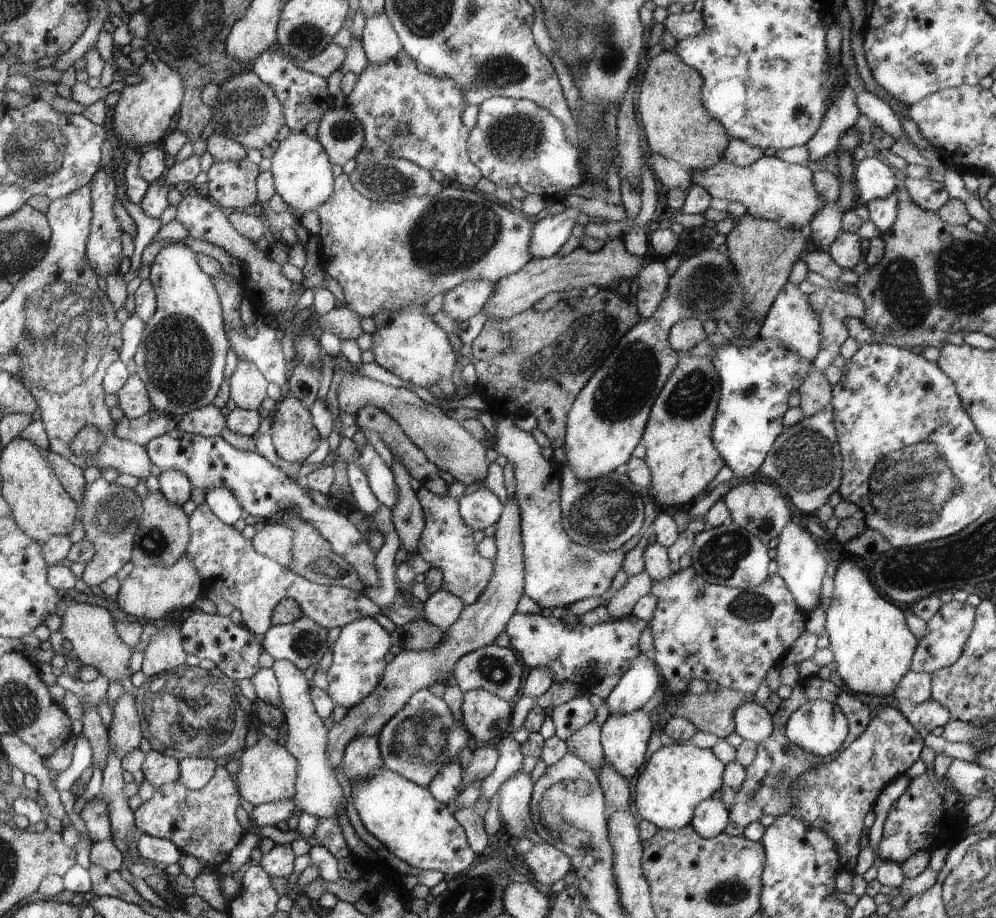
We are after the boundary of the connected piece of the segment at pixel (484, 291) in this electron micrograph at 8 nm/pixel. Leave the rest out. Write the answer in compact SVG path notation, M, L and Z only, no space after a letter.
M484 279L464 281L445 293L441 310L458 323L468 320L483 309L494 287L495 283Z

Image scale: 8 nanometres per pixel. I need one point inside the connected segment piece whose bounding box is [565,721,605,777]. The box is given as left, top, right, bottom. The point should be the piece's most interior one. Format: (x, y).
(586, 743)

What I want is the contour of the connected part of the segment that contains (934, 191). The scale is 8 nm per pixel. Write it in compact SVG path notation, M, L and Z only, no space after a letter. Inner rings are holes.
M901 177L901 184L908 191L913 203L924 210L937 212L945 202L948 202L949 194L946 189L930 178Z

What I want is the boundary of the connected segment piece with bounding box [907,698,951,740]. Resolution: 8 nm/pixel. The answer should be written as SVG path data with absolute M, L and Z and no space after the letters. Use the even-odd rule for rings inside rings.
M931 698L922 704L916 705L907 719L923 740L934 728L940 728L951 720L949 711Z

